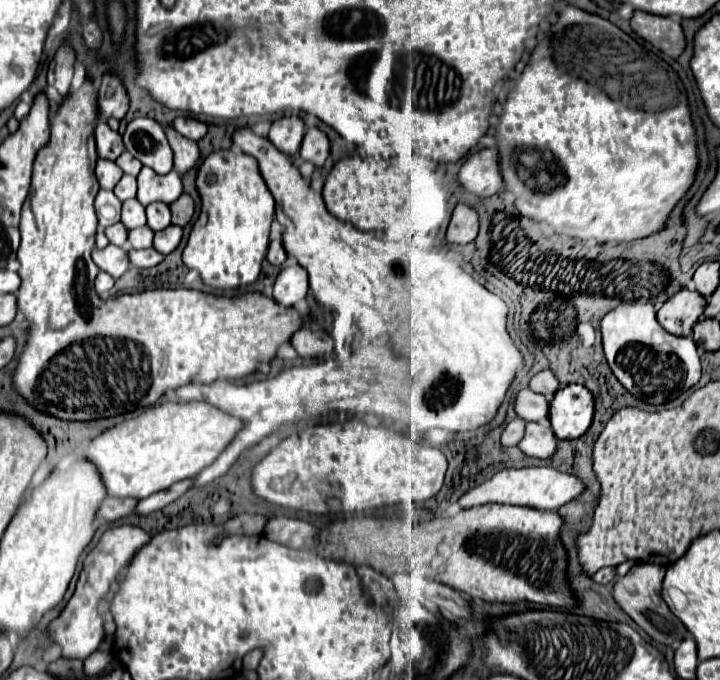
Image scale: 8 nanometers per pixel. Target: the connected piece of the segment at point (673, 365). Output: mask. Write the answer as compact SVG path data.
M625 302L615 306L611 312L607 312L601 320L601 338L603 338L603 350L605 358L617 376L617 380L637 398L649 404L663 404L671 398L677 398L681 392L689 390L693 384L699 382L701 378L701 364L699 364L699 354L693 338L673 338L667 330L661 330L661 324L655 318L655 308L651 302Z

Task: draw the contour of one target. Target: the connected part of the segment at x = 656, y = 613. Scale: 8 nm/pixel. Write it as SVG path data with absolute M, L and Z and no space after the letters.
M635 564L625 576L619 576L613 582L613 600L617 606L629 614L639 628L643 628L657 644L677 646L685 636L685 626L671 614L665 600L661 598L661 580L665 576L665 568L659 564Z

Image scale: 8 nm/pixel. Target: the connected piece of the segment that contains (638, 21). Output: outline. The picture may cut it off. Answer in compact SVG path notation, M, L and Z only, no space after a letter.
M635 10L629 24L637 36L641 36L657 50L669 54L671 58L679 56L681 50L685 48L681 22L675 16L657 16L657 14Z

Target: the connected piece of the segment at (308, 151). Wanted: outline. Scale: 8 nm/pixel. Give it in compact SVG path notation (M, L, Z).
M309 128L305 132L303 144L301 144L303 162L309 162L309 164L315 166L315 170L319 170L319 168L323 168L327 156L329 156L329 140L327 140L327 136L317 128Z

